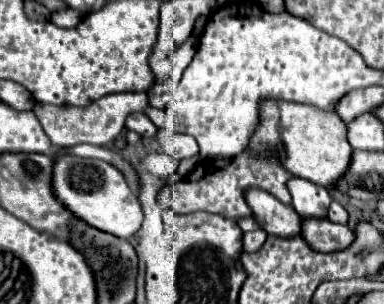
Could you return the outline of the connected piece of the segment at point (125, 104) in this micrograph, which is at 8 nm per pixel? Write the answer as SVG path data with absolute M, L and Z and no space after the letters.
M145 92L107 94L99 100L95 100L87 108L73 108L73 106L57 108L57 106L49 106L49 104L35 104L35 112L41 120L41 126L55 148L69 148L69 146L77 146L83 142L95 144L95 146L105 146L117 138L117 134L121 132L121 126L125 126L125 118L129 114L133 114L133 112L149 114L149 110L151 110L151 106L149 106Z

